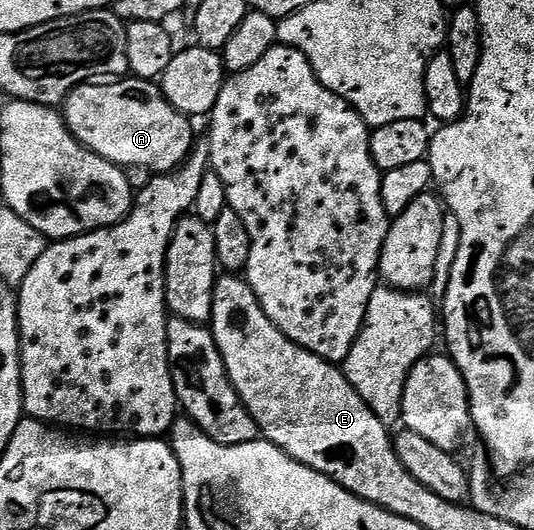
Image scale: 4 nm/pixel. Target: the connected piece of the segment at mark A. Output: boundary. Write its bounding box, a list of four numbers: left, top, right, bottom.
[62,77,196,173]

